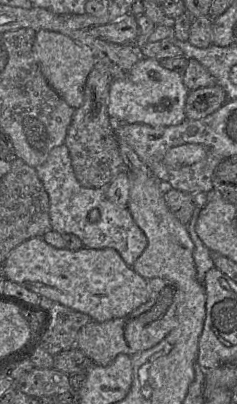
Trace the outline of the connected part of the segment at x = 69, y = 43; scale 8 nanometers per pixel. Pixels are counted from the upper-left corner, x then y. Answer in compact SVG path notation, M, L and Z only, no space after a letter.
M39 30L36 33L33 52L40 70L49 85L69 106L75 110L80 108L84 101L85 83L97 62L92 51L64 34Z

